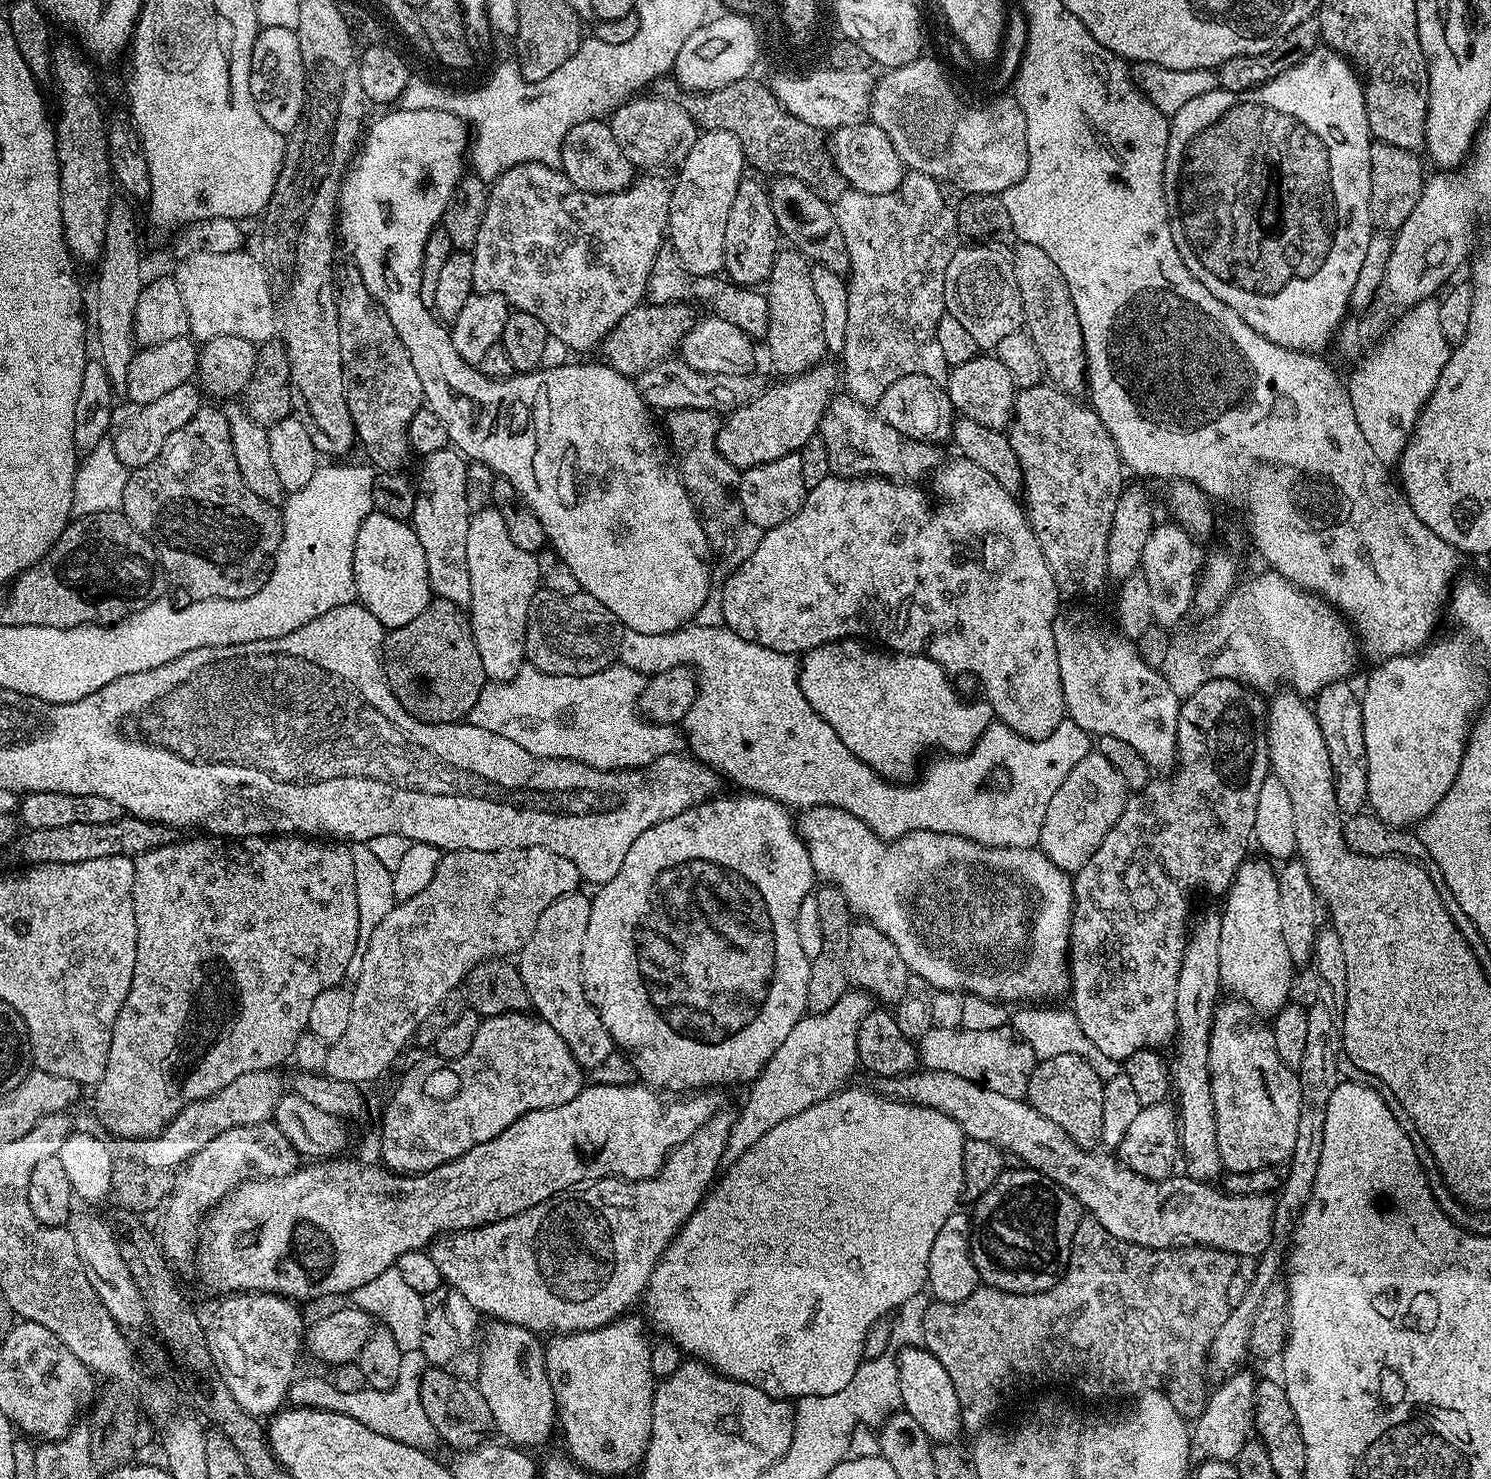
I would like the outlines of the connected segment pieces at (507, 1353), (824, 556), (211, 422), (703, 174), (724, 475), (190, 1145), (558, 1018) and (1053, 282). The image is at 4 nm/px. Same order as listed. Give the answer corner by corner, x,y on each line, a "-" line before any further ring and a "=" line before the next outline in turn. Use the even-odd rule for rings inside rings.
492,1320
484,1328
484,1341
480,1344
480,1379
478,1385
486,1403
493,1414
495,1431
501,1432
509,1445
521,1450
533,1450
544,1444
558,1428
556,1399
550,1386
550,1378
544,1369
544,1349
537,1333
522,1326
507,1324
504,1320
=
957,455
955,459
945,459
931,473
930,481
932,480
932,492
936,495
936,504
931,504
927,494
916,488
920,486
912,482
897,482
873,475
851,478
828,475
818,486
806,492
802,506
798,514
794,514
794,518
782,522
782,526
767,529
762,542
758,542
758,550
754,550
754,554
750,554
750,558
746,558
742,566
723,577
724,622
734,634
758,646
789,654
803,654
811,648
820,648
824,644
834,644
849,638
871,638
873,641
881,640
876,642
893,652
929,656
949,674
969,672
970,675
977,676
984,687
983,699
988,701
992,707
992,715
999,723
1027,740
1045,740
1066,718
1062,674
1058,674
1058,650
1054,650
1054,618
1062,608
1062,593
1054,582
1054,574
1050,574
1046,554
1042,554
1042,546
1038,546
1038,538
1028,524
1025,505
1013,493
1005,490
987,470
978,466
978,462
970,462
961,455
=
201,406
198,414
194,414
194,418
190,418
190,422
186,422
186,426
174,430
174,434
170,434
170,438
166,438
166,442
163,444
162,450
158,450
158,458
154,458
154,462
135,469
129,475
122,511
124,517
130,522
130,526
134,526
134,530
138,530
138,534
142,534
154,546
159,567
163,571
165,568
169,578
192,600
241,600
257,592
276,562
276,555
284,533
284,518
281,509
277,505
266,502
266,498
258,498
258,494
254,494
254,490
250,490
246,486
246,482
242,482
242,474
238,471
238,458
234,458
234,446
230,442
230,422
219,407
=
709,128
696,137
694,146
679,165
680,177
672,184
667,239
678,258
692,269
693,276
715,276
724,266
726,218
734,194
745,179
746,157
742,142
721,128
=
683,408
677,412
667,413
666,420
668,420
666,436
670,441
675,463
678,465
680,481
686,486
688,496
696,508
709,549
717,554
729,552
734,542
738,542
738,530
742,530
746,521
740,501
741,469
726,462
726,458
722,458
716,445
718,430
722,423
721,417
715,411
=
275,1071
251,1072
234,1078
234,1082
218,1090
218,1094
206,1100
196,1100
186,1110
182,1110
157,1136
151,1136
146,1140
123,1141
123,1155
129,1160
141,1163
142,1166
179,1169
187,1164
194,1154
198,1154
202,1146
218,1138
218,1134
226,1134
226,1130
271,1121
276,1111
276,1103
282,1095
280,1080
276,1075
=
577,890
566,894
562,898
558,898
554,902
550,902
550,906
546,906
546,910
542,910
542,918
538,918
538,922
534,926
534,934
530,934
530,942
526,942
526,946
518,954
518,967
520,969
520,977
526,986
526,994
528,995
528,1003
531,1011
540,1019
550,1022
550,1026
554,1026
554,1030
558,1030
559,1037
562,1042
566,1042
566,1046
570,1048
570,1054
574,1054
574,1058
579,1062
581,1068
591,1070
596,1068
599,1064
604,1064
608,1060
608,1055
614,1052
614,1045
612,1042
611,1034
606,1030
606,1026
600,1020
599,1011
590,1003
588,993
584,990
584,983
582,982
582,974
580,973
580,959
582,958
582,942
586,938
586,926
590,926
590,906
592,905
591,899
586,895
583,896
583,891
=
1017,243
1012,253
1012,261
1014,278
1018,278
1018,290
1022,294
1024,328
1030,334
1030,338
1034,338
1038,354
1042,354
1047,379
1063,392
1083,393
1086,388
1088,359
1084,353
1082,326
1078,322
1078,314
1065,273
1060,271
1054,258
1050,258
1050,254
1042,250
1042,246

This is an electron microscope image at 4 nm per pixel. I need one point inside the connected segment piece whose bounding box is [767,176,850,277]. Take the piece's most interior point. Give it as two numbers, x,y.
810,222

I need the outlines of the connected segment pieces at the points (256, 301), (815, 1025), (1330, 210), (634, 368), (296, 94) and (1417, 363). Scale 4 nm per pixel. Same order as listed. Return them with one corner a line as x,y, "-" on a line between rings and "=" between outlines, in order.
248,250
230,254
195,252
179,261
174,279
186,302
189,333
203,342
215,336
246,338
257,346
278,332
278,305
268,269
=
849,989
828,1011
806,1014
786,1034
782,1046
774,1050
770,1062
751,1081
744,1100
744,1109
735,1117
730,1130
725,1161
738,1159
754,1146
778,1122
802,1114
810,1106
834,1096
849,1083
860,1064
858,1054
858,1026
862,1018
873,1011
870,995
859,989
=
1327,46
1313,48
1293,68
1248,92
1217,90
1210,94
1198,94
1198,98
1186,102
1186,106
1182,106
1182,110
1170,118
1164,163
1164,193
1170,230
1174,234
1174,246
1178,246
1182,262
1186,262
1186,270
1190,270
1190,274
1194,274
1194,278
1198,278
1198,282
1202,282
1202,286
1214,294
1214,298
1226,302
1226,306
1230,306
1230,310
1234,310
1234,314
1238,314
1238,318
1242,318
1250,330
1270,338
1270,342
1278,346
1299,352
1323,353
1323,348
1331,340
1333,343
1349,315
1354,282
1358,282
1362,262
1366,262
1366,250
1370,250
1374,235
1370,210
1370,150
1373,143
1373,134
1368,129
1361,77
1349,61
=
641,302
610,334
602,345
603,359
614,370
624,376
633,378
641,372
648,371
650,362
659,362
671,357
684,341
684,335
690,331
694,323
693,309
687,303
679,304
650,304
=
282,26
261,27
256,34
250,70
250,94
258,106
258,114
266,118
269,126
285,134
292,132
300,115
304,113
304,63
298,38
291,28
=
1432,298
1408,309
1385,334
1384,341
1382,336
1371,349
1372,356
1371,352
1365,355
1357,363
1361,364
1353,370
1352,377
1347,377
1346,387
1354,406
1354,418
1358,418
1358,426
1362,426
1366,442
1370,442
1370,450
1374,450
1378,462
1383,464
1399,465
1404,447
1416,429
1420,411
1438,386
1442,366
1448,361
1450,346
1446,338
1442,338
1439,309
1439,303

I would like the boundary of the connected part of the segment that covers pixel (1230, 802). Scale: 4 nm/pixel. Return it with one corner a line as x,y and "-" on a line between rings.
1215,680
1206,682
1206,686
1198,686
1194,694
1183,697
1178,714
1178,742
1176,751
1178,763
1169,780
1149,779
1142,791
1129,795
1126,806
1114,822
1114,826
1102,838
1102,846
1094,850
1092,857
1085,862
1080,871
1075,873
1072,882
1072,938
1070,941
1070,1007
1078,1018
1078,1026
1082,1026
1082,1034
1102,1050
1110,1058
1125,1061
1128,1056
1143,1048
1164,1050
1173,1043
1176,1034
1176,987
1178,986
1178,970
1182,970
1182,954
1188,945
1190,935
1190,919
1188,920
1188,899
1192,892
1201,888
1204,892
1213,892
1217,898
1223,897
1234,882
1234,874
1238,866
1249,855
1248,844
1253,843
1254,813
1258,807
1258,793
1262,782
1270,774
1268,763
1268,709
1255,687
1239,680

